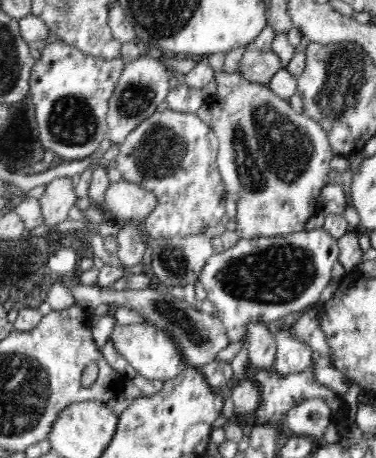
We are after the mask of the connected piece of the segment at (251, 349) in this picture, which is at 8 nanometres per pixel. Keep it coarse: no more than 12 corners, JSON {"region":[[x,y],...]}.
{"region":[[249,323],[251,367],[273,371],[277,346],[267,323]]}

